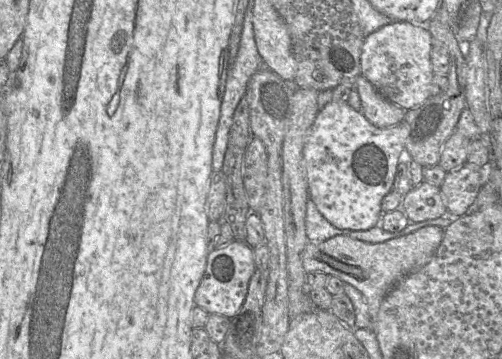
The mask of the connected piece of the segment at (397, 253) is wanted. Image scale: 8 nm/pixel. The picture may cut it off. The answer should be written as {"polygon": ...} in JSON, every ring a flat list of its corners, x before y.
{"polygon":[[431,225,380,243,368,243,346,235,337,235,320,243,308,241,302,256,303,268,306,273,320,271,338,277,358,289,368,305,373,324,386,294,398,281,432,259,443,236,442,227]]}

